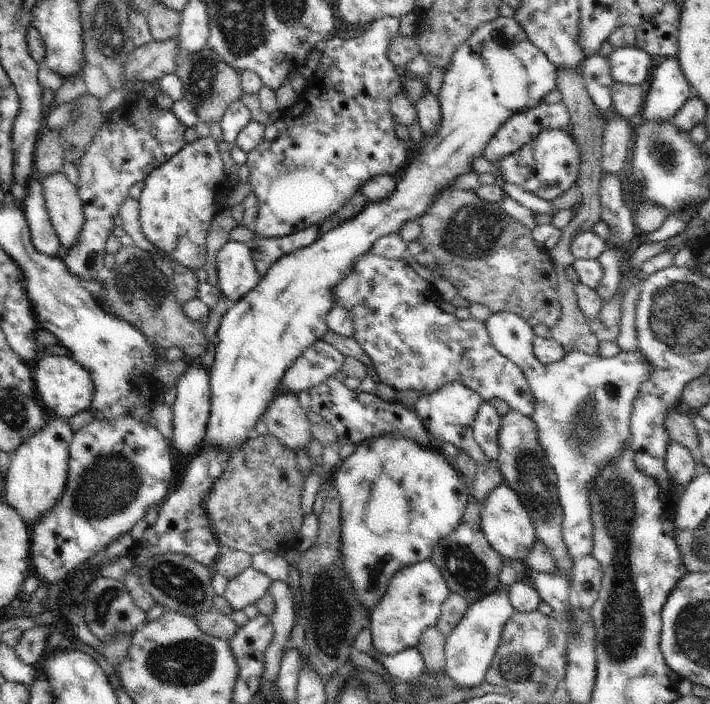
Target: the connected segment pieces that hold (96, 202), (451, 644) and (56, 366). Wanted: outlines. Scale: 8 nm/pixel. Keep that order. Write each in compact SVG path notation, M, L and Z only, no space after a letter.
M132 95L115 111L105 115L102 126L77 164L79 180L76 186L85 221L79 239L64 253L63 260L73 275L86 280L97 278L107 255L104 246L115 228L114 216L130 196L128 190L184 148L188 129L170 109L160 108L155 100L144 95Z
M508 586L496 587L490 594L469 605L462 620L452 629L445 642L445 670L455 680L457 688L472 688L482 684L501 641L504 625L515 613L509 599Z
M46 355L33 363L32 371L36 395L42 398L42 402L53 416L69 419L84 410L89 410L95 391L92 378L72 357Z

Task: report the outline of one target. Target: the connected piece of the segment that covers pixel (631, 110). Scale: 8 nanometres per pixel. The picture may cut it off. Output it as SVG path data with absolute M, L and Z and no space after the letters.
M615 82L612 85L611 101L614 110L630 120L642 113L645 105L646 88L644 86Z

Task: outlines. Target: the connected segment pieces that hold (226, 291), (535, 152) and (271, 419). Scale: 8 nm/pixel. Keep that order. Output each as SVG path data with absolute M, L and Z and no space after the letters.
M230 241L217 254L217 277L223 296L237 303L259 282L261 274L255 265L252 245Z
M548 129L498 164L503 172L501 182L517 184L544 200L552 201L577 184L580 163L579 146L574 136L560 129Z
M287 393L272 400L263 414L269 433L278 437L294 454L307 452L313 439L306 411L300 406L295 394Z

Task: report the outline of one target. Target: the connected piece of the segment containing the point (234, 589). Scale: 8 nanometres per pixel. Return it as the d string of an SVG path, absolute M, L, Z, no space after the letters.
M250 566L228 581L223 596L234 610L240 610L248 604L256 604L273 582L270 576Z

